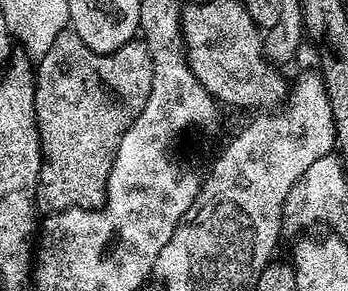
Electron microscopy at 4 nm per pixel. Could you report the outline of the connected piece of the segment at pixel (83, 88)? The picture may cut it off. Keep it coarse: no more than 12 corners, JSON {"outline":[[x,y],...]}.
{"outline":[[63,30],[35,67],[37,196],[96,209],[151,97],[140,38]]}

